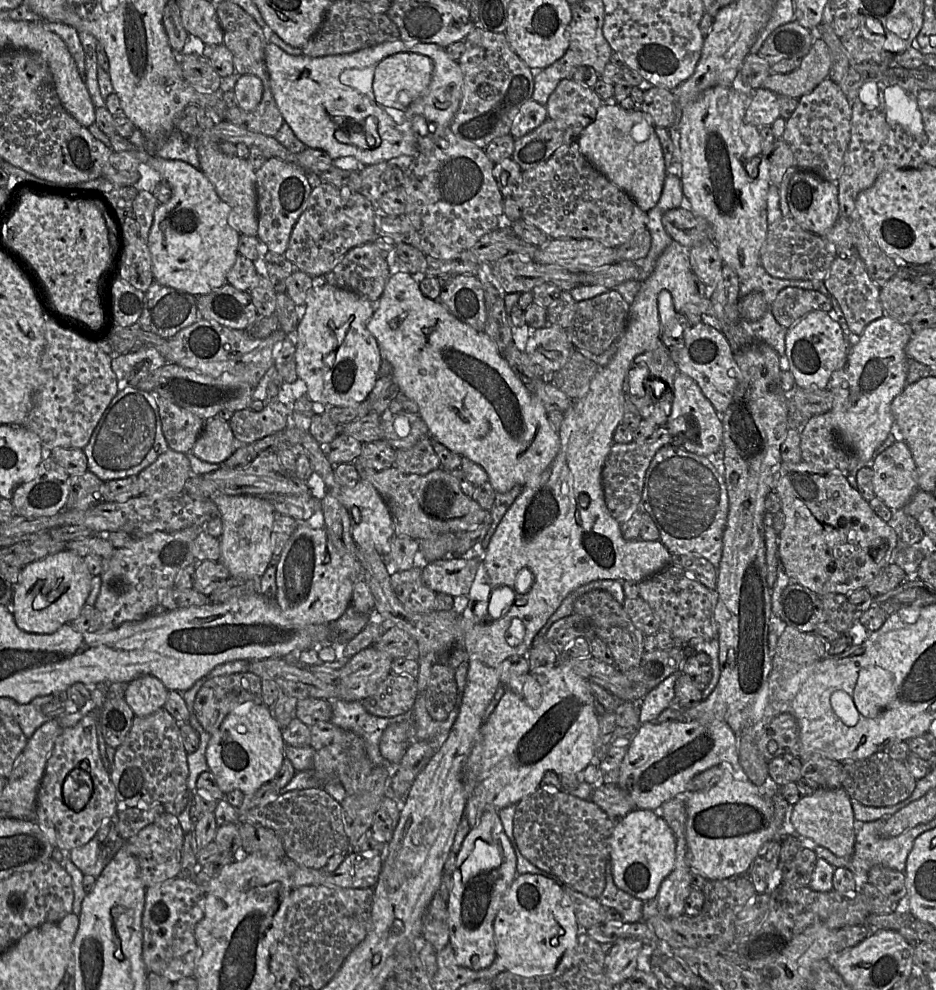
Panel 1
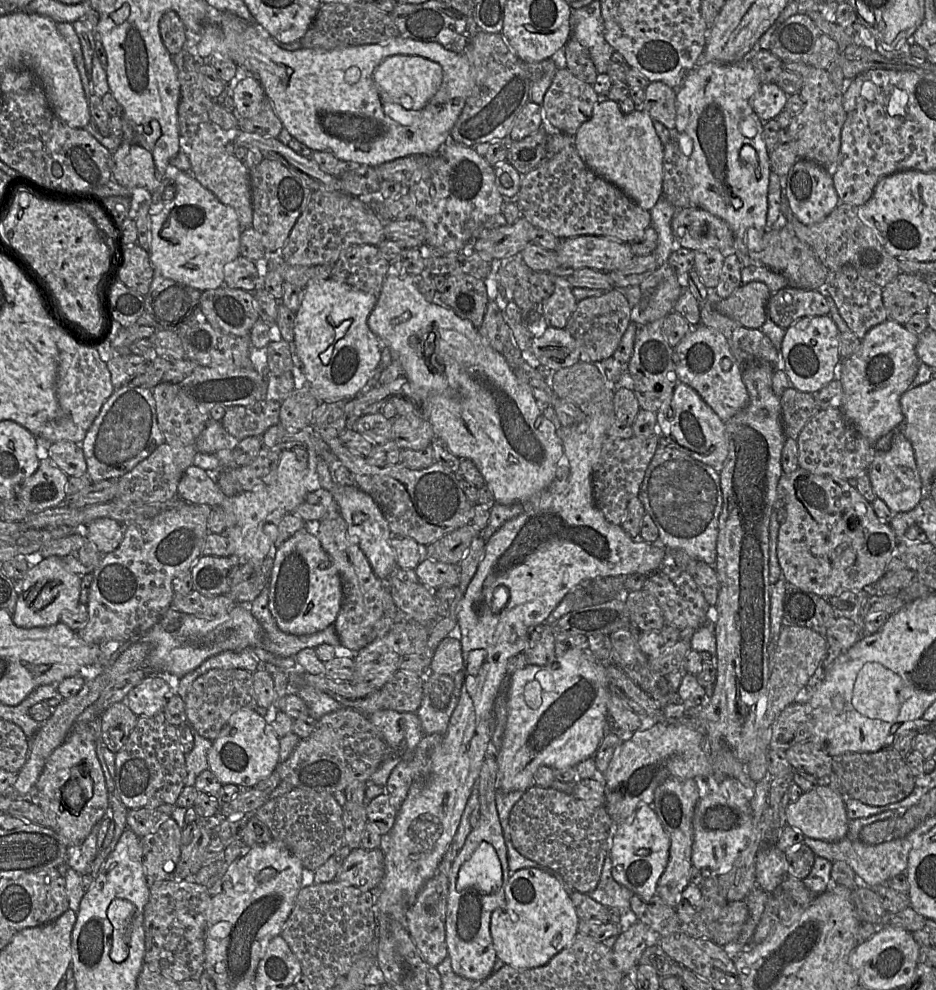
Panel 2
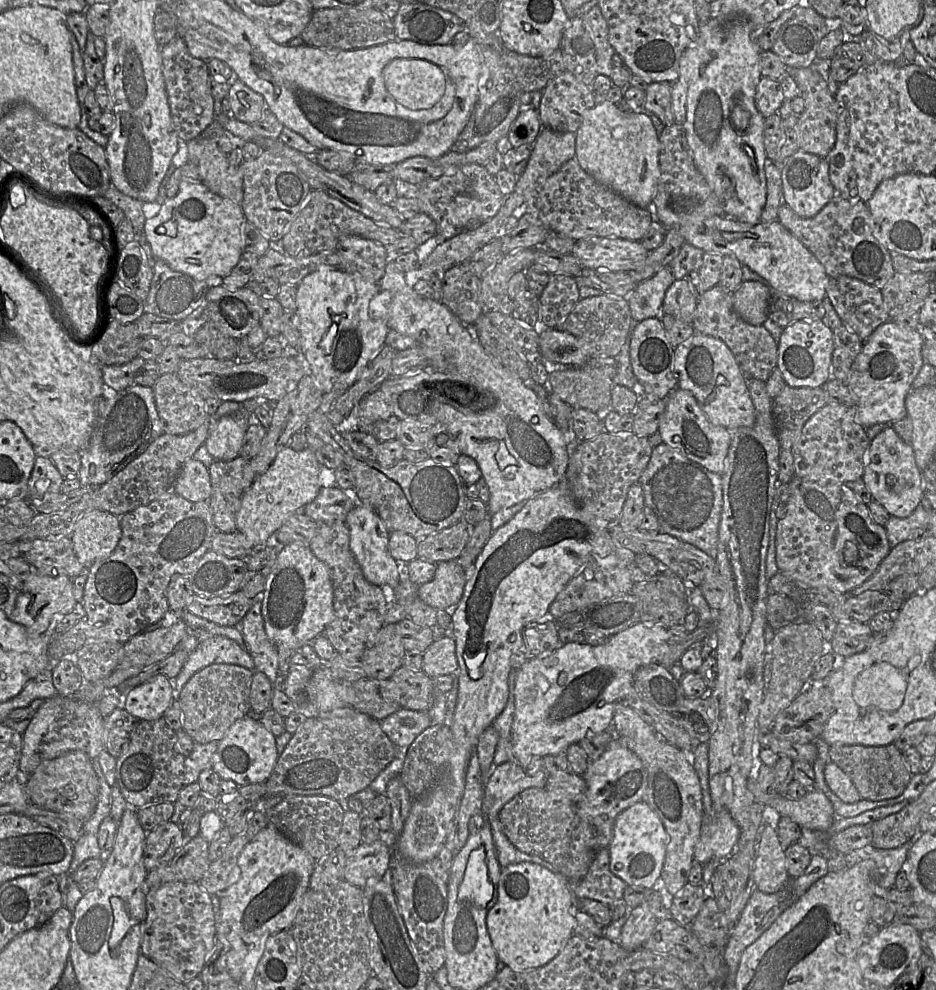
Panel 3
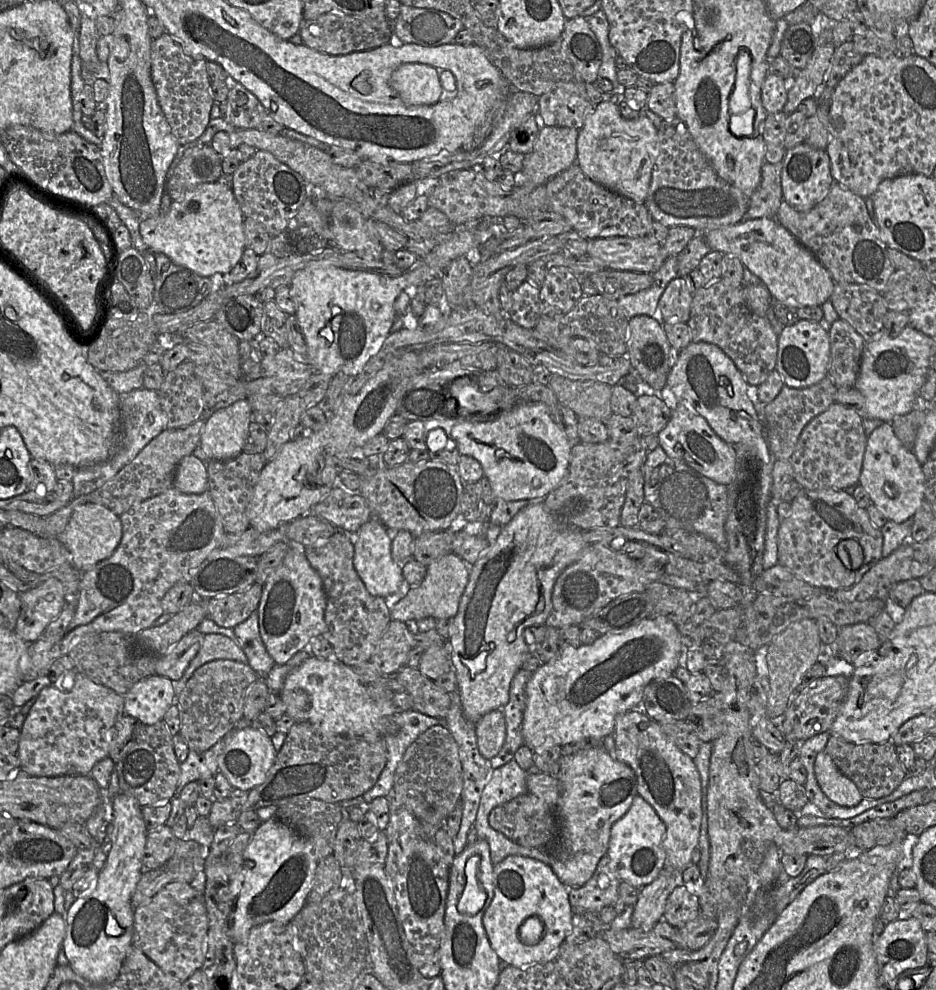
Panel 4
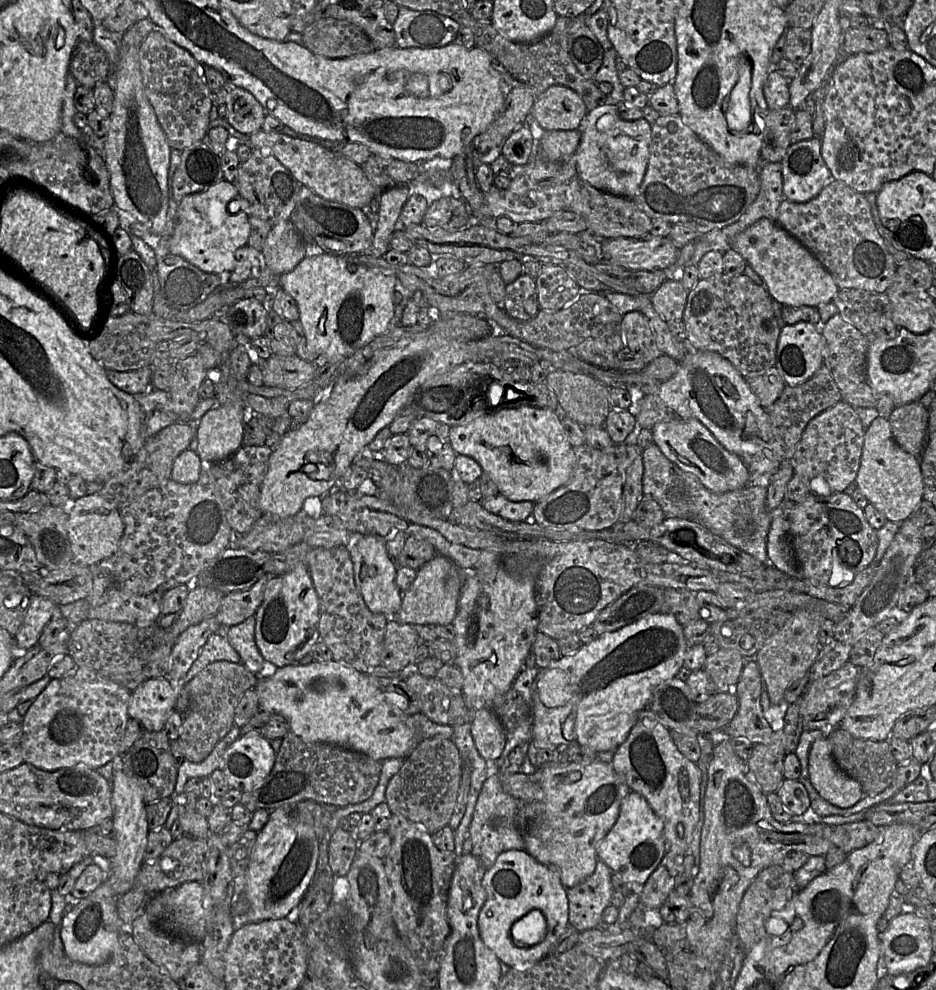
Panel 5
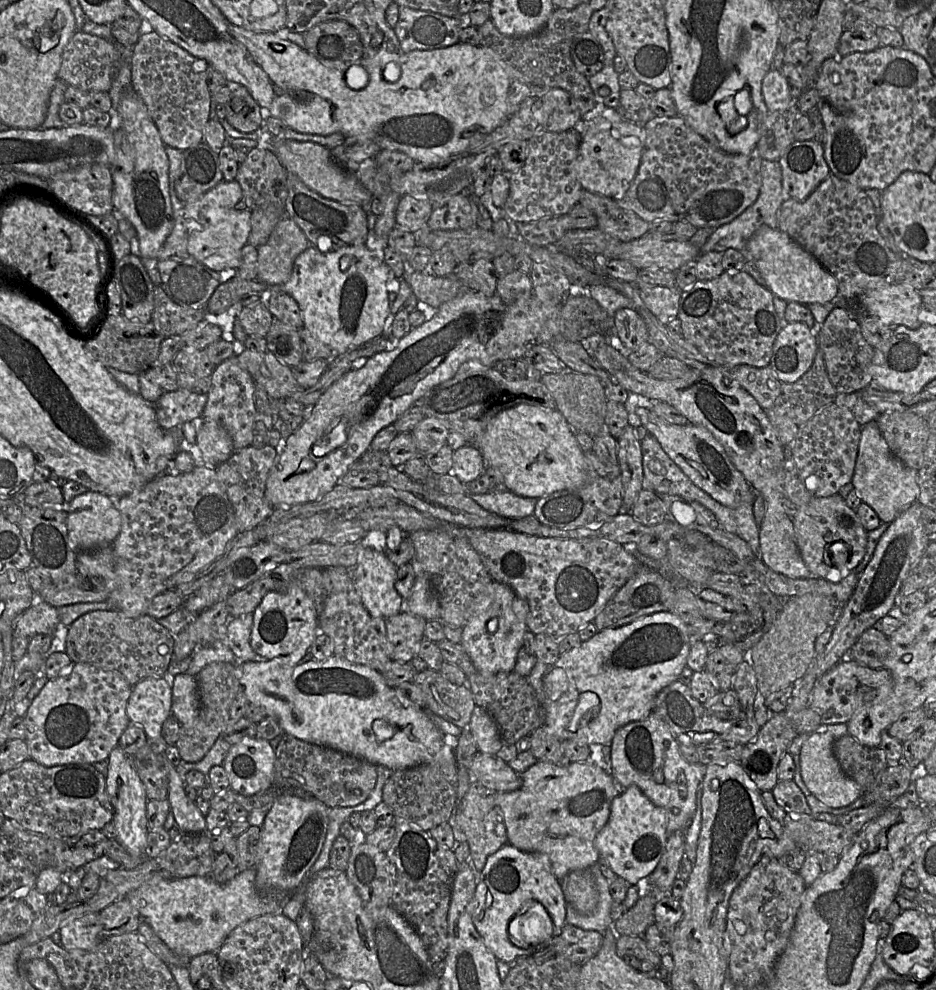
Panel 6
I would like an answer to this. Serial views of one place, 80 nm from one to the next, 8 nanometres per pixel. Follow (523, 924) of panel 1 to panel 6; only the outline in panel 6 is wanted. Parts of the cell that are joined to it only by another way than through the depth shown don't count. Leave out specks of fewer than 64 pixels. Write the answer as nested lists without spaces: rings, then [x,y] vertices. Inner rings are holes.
[[[506,844],[487,858],[486,864],[480,873],[480,881],[476,885],[474,894],[475,910],[472,913],[474,926],[482,938],[485,946],[499,960],[508,964],[513,964],[520,958],[525,958],[531,954],[536,947],[545,945],[545,942],[536,946],[527,946],[523,943],[515,942],[509,934],[510,921],[519,913],[525,910],[532,902],[541,903],[547,910],[553,930],[551,938],[557,937],[566,924],[567,903],[560,885],[560,880],[553,874],[549,858],[539,852],[522,851],[510,844]]]

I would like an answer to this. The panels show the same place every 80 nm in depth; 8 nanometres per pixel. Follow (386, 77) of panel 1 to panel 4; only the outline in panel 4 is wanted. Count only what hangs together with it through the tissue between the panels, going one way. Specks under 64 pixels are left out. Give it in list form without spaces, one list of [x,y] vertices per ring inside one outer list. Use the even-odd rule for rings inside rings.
[[[420,63],[400,65],[391,76],[391,85],[408,105],[432,105],[443,92],[436,68]]]

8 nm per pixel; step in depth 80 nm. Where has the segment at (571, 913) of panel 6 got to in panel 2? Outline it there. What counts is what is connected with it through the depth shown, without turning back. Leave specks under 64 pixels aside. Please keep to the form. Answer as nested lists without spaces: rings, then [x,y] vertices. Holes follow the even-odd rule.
[[[609,852],[605,856],[601,877],[596,889],[587,894],[607,908],[618,908],[621,911],[620,928],[622,931],[628,929],[638,920],[630,905],[630,899],[634,893],[614,880]]]

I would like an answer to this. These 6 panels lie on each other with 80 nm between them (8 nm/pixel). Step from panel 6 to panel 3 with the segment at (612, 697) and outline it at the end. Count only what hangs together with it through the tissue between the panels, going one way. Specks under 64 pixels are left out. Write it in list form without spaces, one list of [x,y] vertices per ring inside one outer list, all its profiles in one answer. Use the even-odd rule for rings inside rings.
[[[638,622],[630,628],[617,633],[607,640],[606,643],[598,646],[590,646],[580,643],[567,643],[560,645],[557,650],[548,657],[529,659],[519,670],[515,682],[515,712],[512,724],[512,751],[514,760],[524,769],[532,757],[539,756],[545,757],[548,755],[555,755],[565,753],[566,749],[571,744],[578,744],[582,739],[593,737],[602,732],[605,732],[613,722],[614,711],[617,703],[622,702],[626,697],[631,694],[636,694],[637,691],[634,687],[634,675],[636,671],[649,664],[661,664],[664,654],[667,653],[669,646],[669,632],[668,628],[662,625],[646,624]]]

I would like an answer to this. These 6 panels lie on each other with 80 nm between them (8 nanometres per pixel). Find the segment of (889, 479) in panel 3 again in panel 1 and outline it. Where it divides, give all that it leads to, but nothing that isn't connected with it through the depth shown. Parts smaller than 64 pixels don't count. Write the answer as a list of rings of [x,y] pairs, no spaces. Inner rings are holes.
[[[904,440],[877,455],[872,472],[873,492],[890,509],[904,507],[919,489],[917,467]]]

